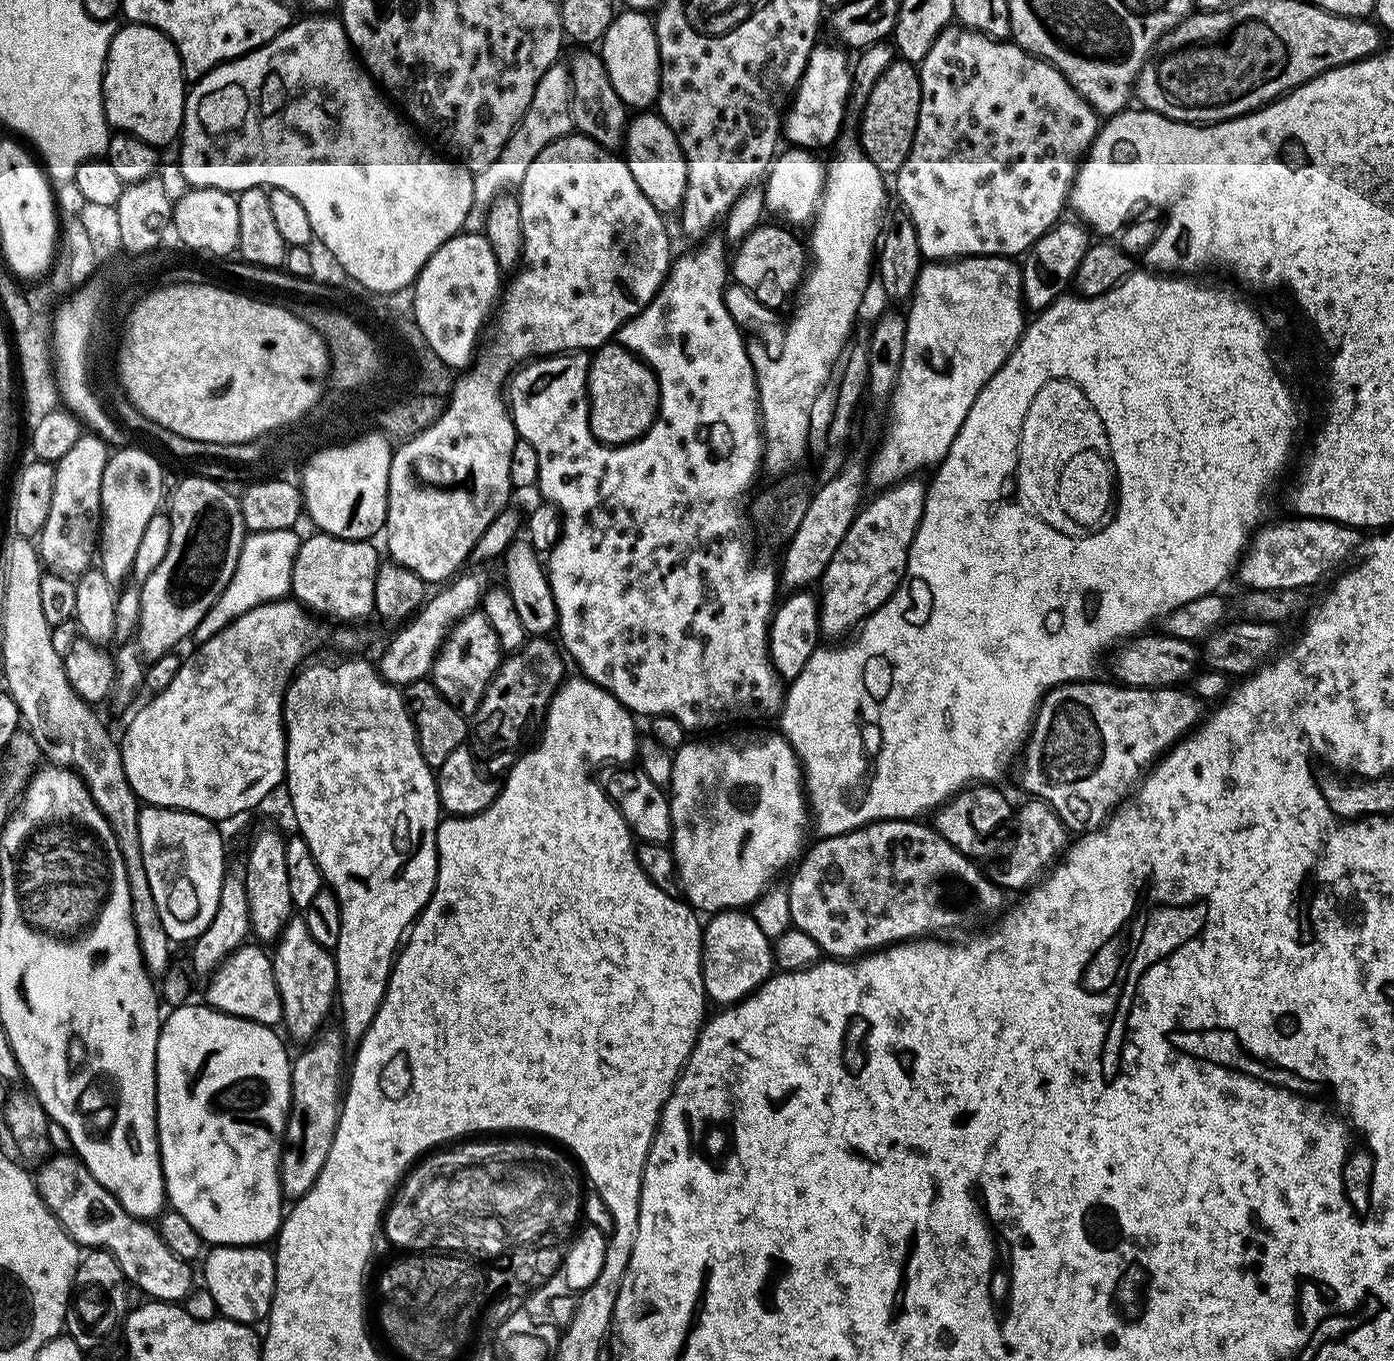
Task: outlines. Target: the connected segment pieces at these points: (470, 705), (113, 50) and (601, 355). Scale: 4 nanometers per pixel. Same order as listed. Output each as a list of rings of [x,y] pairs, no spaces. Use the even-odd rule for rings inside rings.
[[[477,610],[469,612],[467,616],[453,623],[444,638],[444,643],[440,645],[439,652],[436,653],[436,660],[432,664],[430,673],[432,684],[449,702],[457,705],[465,717],[475,717],[476,707],[484,697],[484,689],[488,687],[493,672],[502,663],[501,657],[496,657],[496,652],[498,653],[496,631],[492,629],[492,624],[483,611]],[[471,640],[488,641],[485,642],[484,648],[472,653],[472,648],[468,645]]]
[[[125,23],[110,42],[108,61],[104,67],[104,117],[113,129],[129,132],[148,144],[163,146],[177,139],[184,122],[186,77],[180,65],[180,55],[164,33],[148,24]]]
[[[615,342],[601,344],[588,369],[588,426],[604,446],[623,446],[653,427],[660,407],[660,384],[656,374],[635,352]]]

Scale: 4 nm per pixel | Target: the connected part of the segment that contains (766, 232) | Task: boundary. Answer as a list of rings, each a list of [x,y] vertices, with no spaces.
[[[776,222],[768,223],[760,223],[735,245],[730,256],[730,276],[735,283],[746,286],[762,306],[780,310],[791,296],[793,299],[806,275],[806,244],[792,233],[795,231]]]

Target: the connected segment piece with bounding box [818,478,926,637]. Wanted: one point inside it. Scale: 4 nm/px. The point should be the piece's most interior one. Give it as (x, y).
(869, 563)

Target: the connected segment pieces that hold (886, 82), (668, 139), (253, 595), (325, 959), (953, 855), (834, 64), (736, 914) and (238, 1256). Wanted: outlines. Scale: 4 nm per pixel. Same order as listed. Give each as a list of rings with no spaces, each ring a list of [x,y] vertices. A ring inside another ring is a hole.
[[[896,58],[892,64],[874,82],[869,96],[862,103],[864,113],[860,116],[860,132],[858,131],[858,146],[866,154],[874,166],[878,166],[881,174],[894,174],[906,162],[910,154],[910,146],[914,142],[914,130],[918,130],[918,108],[922,102],[922,86],[920,85],[920,69],[909,60]]]
[[[652,110],[633,115],[624,133],[623,151],[630,174],[634,174],[634,182],[638,182],[638,190],[642,190],[662,214],[675,213],[686,194],[686,158],[670,126],[666,126],[663,118]]]
[[[287,528],[245,535],[242,554],[238,554],[238,566],[234,570],[234,578],[230,578],[226,590],[222,590],[214,606],[210,606],[202,622],[198,622],[198,626],[192,632],[191,639],[196,640],[197,645],[214,638],[214,634],[218,634],[227,624],[234,622],[259,604],[269,604],[271,600],[285,599],[291,593],[292,567],[301,541],[301,537],[295,536],[296,534],[293,529]]]
[[[296,918],[281,930],[280,941],[276,944],[276,952],[271,953],[271,958],[274,978],[284,1007],[283,1027],[288,1027],[288,1032],[294,1039],[311,1041],[321,1031],[319,1028],[323,1026],[332,1004],[334,1008],[334,1001],[338,996],[335,955],[314,942],[303,919]]]
[[[919,819],[880,820],[877,824],[868,824],[865,828],[860,828],[856,832],[847,832],[841,836],[825,836],[817,839],[815,841],[817,844],[812,849],[809,847],[803,853],[802,859],[795,865],[795,868],[797,868],[796,873],[792,876],[792,885],[788,884],[786,888],[789,898],[789,910],[792,915],[791,923],[795,927],[801,928],[806,934],[810,934],[810,938],[814,938],[814,942],[818,942],[820,951],[825,957],[848,962],[853,958],[859,958],[869,952],[878,952],[880,949],[887,948],[893,944],[902,944],[917,938],[928,938],[933,934],[944,934],[940,932],[952,932],[955,928],[968,928],[971,924],[982,923],[983,920],[989,919],[988,921],[991,921],[1005,911],[1005,889],[1001,888],[999,884],[992,883],[985,873],[983,876],[975,868],[977,865],[969,857],[964,856],[958,849],[955,849],[950,842],[942,838],[934,827],[929,826],[927,823],[926,825],[920,823],[924,822]]]
[[[820,42],[812,49],[806,70],[796,85],[796,91],[791,93],[790,103],[782,116],[783,139],[800,150],[831,149],[842,135],[840,127],[844,124],[844,111],[850,107],[853,69],[849,53],[832,44]]]
[[[720,910],[702,928],[704,951],[704,990],[709,1001],[731,1006],[751,996],[774,972],[774,957],[770,939],[762,932],[760,920],[747,916],[744,910]]]
[[[221,1244],[204,1260],[204,1284],[225,1320],[253,1326],[267,1321],[276,1289],[276,1257],[267,1247]]]

